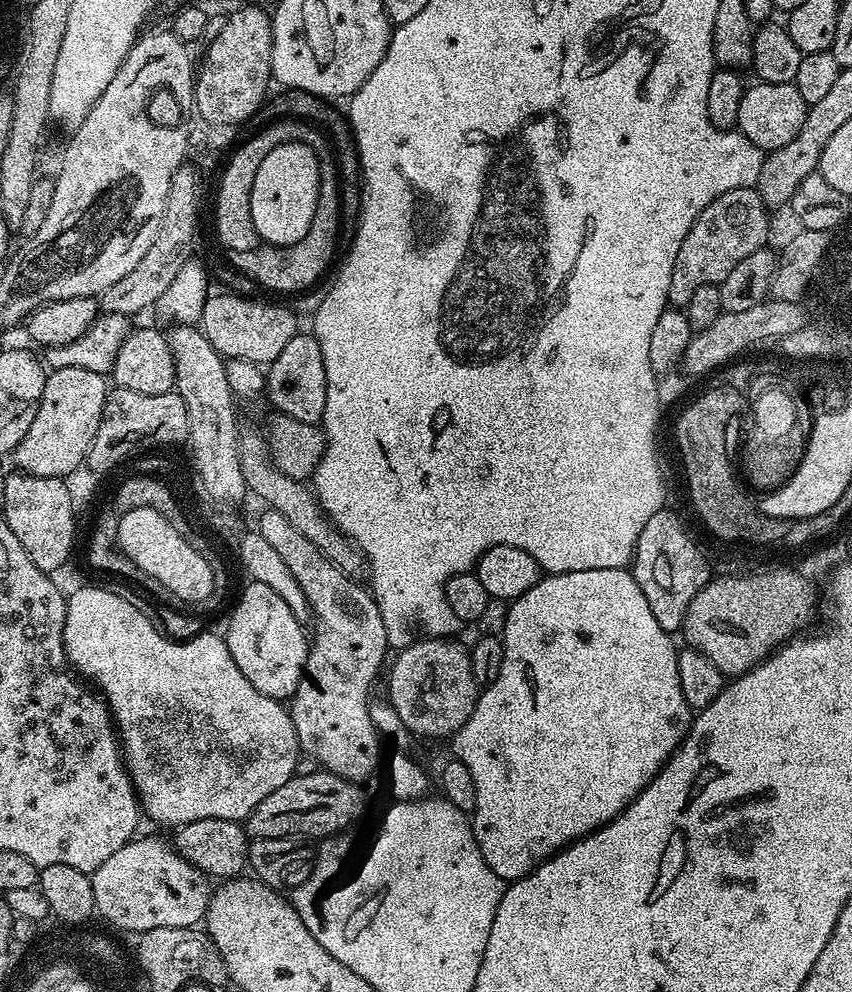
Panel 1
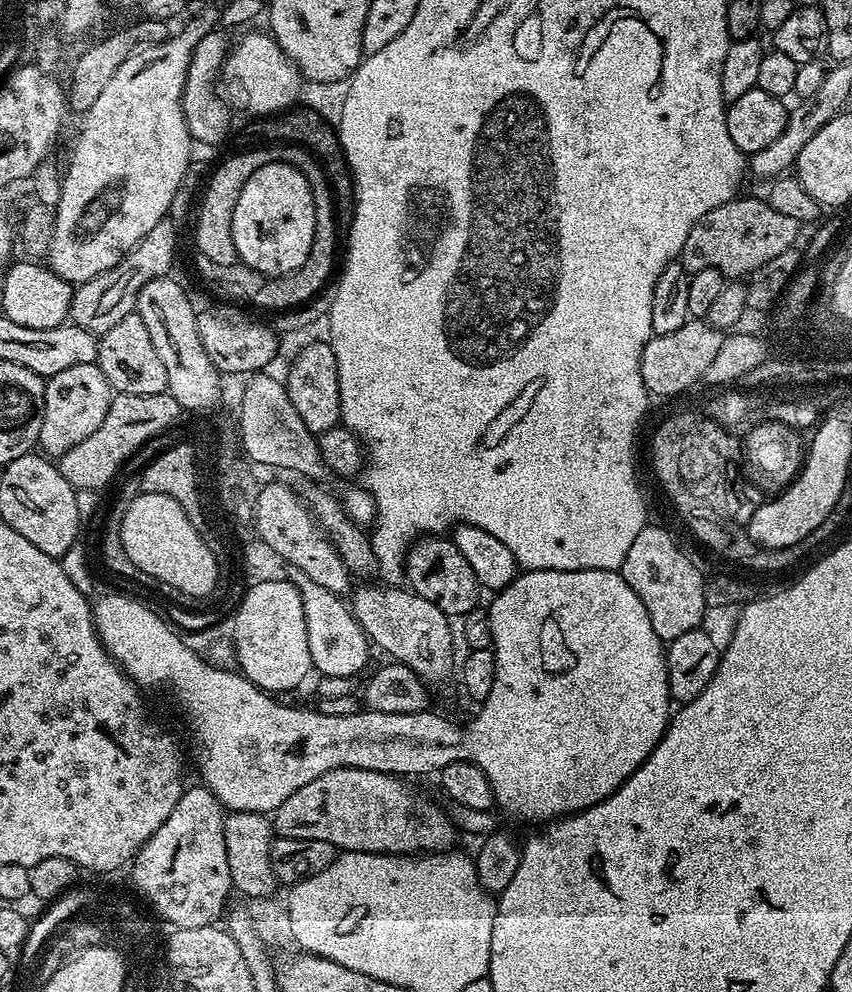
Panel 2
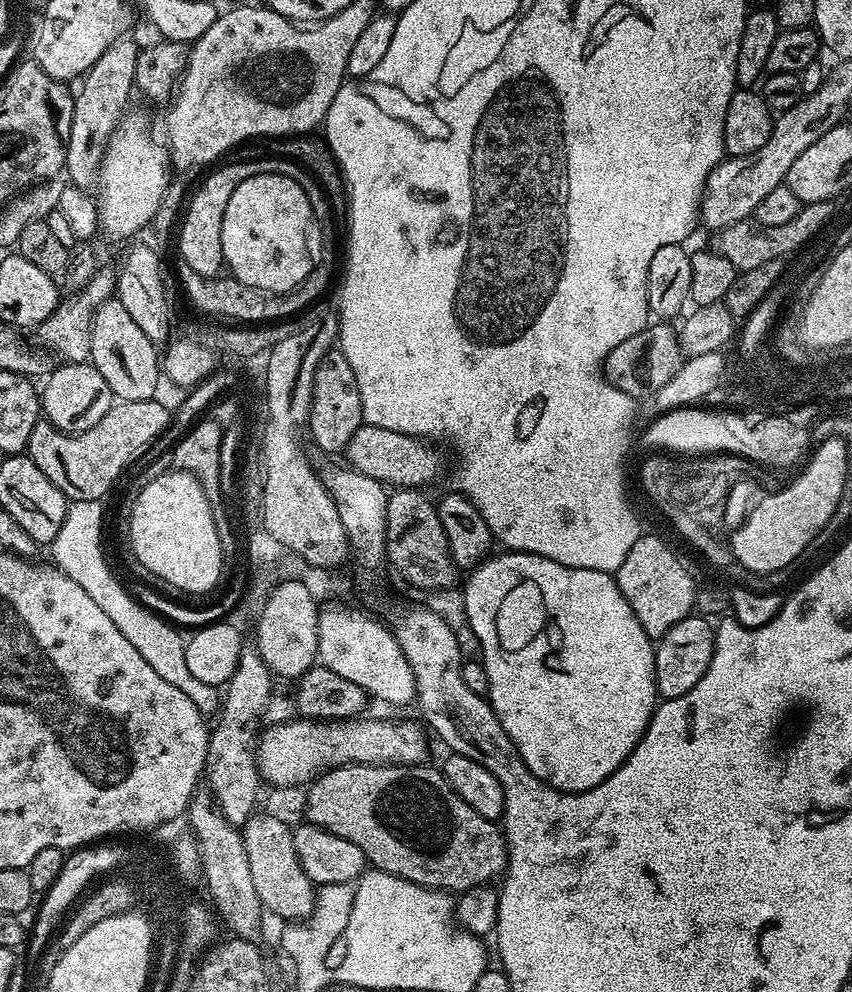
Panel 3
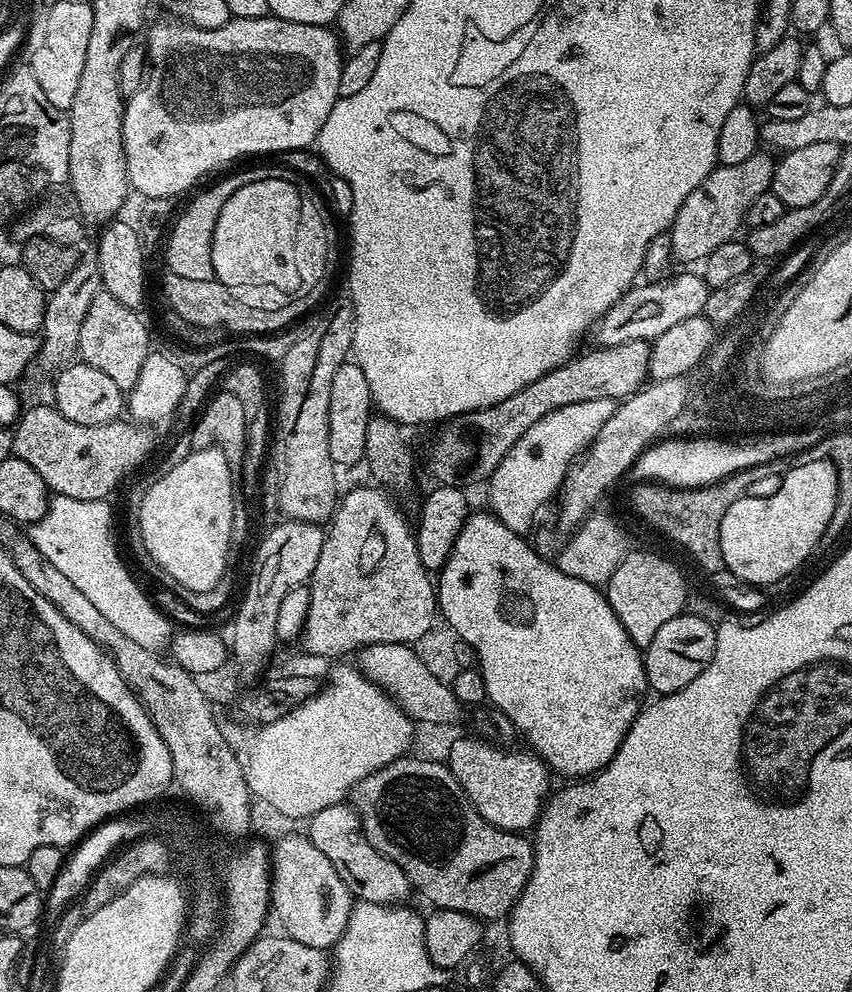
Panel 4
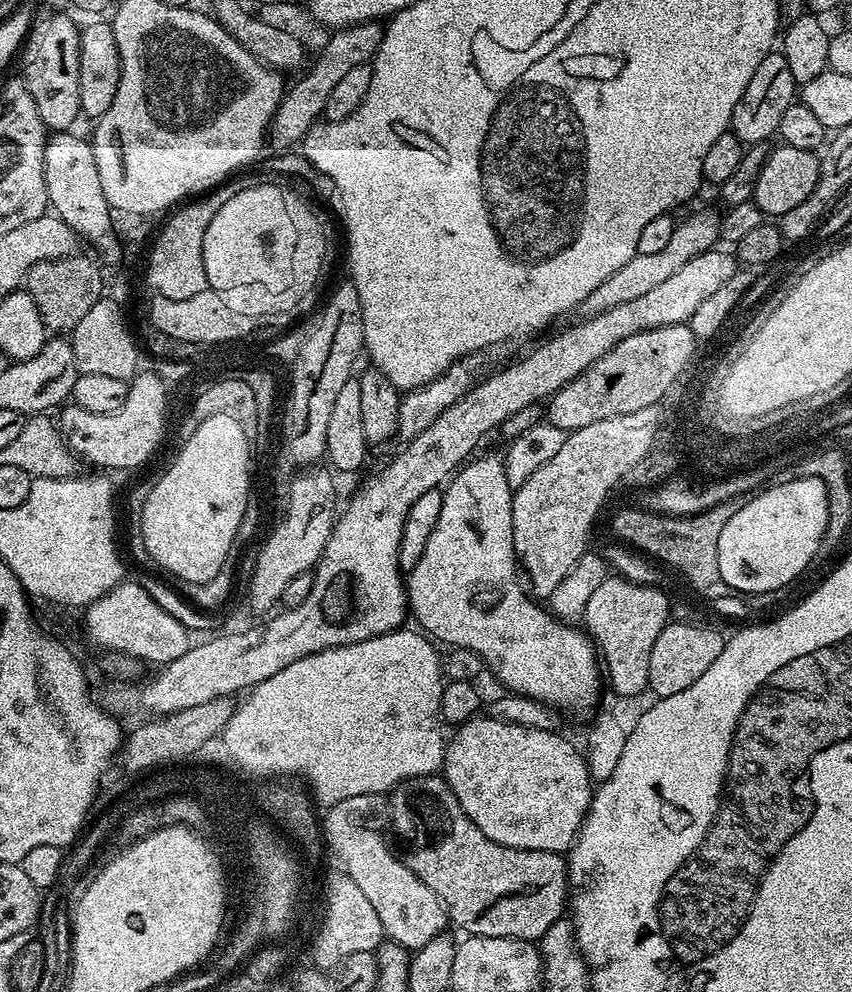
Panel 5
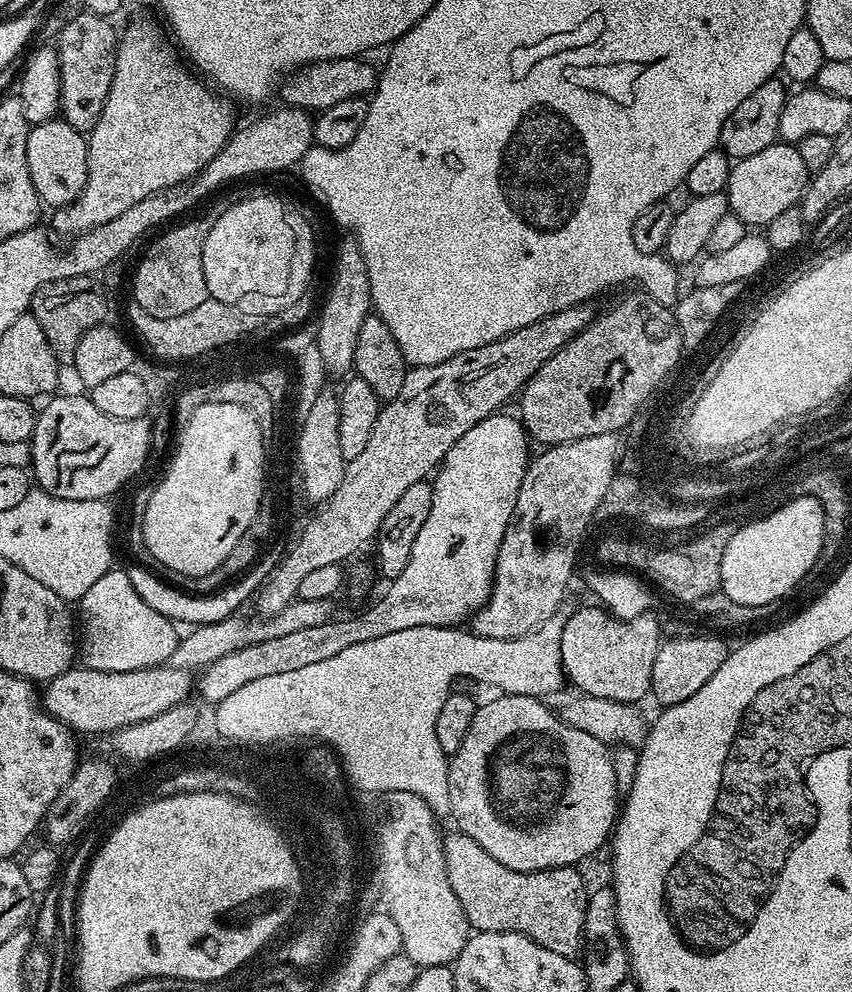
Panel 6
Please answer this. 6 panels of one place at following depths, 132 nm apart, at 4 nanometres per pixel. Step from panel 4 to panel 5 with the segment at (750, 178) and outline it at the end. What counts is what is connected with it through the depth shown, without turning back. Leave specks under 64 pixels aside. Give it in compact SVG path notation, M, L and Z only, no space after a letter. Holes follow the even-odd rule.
M696 212L693 216L686 217L684 221L681 219L677 223L674 234L670 234L670 242L665 248L654 254L636 254L634 258L630 258L630 262L626 262L626 266L614 270L614 274L610 274L606 282L590 290L590 294L582 298L578 309L579 315L589 318L598 314L606 314L606 310L614 310L614 306L622 306L622 302L630 302L631 299L646 294L646 290L658 286L658 282L663 282L673 274L678 274L678 270L682 270L682 266L686 266L690 258L717 247L719 240L720 216L717 213Z

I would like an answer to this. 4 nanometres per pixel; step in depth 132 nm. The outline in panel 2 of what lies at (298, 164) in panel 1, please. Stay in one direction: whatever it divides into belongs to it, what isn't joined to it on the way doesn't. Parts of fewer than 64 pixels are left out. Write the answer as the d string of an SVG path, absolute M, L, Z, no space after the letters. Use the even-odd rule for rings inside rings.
M280 160L268 162L247 179L234 206L232 233L239 263L261 272L263 276L285 276L298 270L310 254L310 246L314 242L314 222L314 198L306 178L292 165L283 164Z

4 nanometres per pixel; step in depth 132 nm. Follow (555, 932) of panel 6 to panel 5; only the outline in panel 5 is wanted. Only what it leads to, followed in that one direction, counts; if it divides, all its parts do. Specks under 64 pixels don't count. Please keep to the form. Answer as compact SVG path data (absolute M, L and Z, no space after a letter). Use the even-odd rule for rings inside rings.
M440 774L403 780L401 784L397 784L392 789L390 799L392 799L392 824L396 827L397 834L400 835L401 849L399 848L399 851L402 853L404 864L419 880L426 882L426 886L430 886L430 890L434 890L436 897L444 904L444 911L447 912L449 921L453 925L457 924L462 930L461 933L470 936L485 936L486 938L515 938L515 940L539 942L543 936L552 932L554 922L558 922L565 915L570 889L566 860L561 853L547 852L546 850L518 850L510 846L501 846L498 842L486 838L486 834L482 834L482 830L478 830L478 826L474 826L474 822L470 822L470 818L466 818L466 810L462 810L458 798L454 798L454 790L450 790L450 786Z

